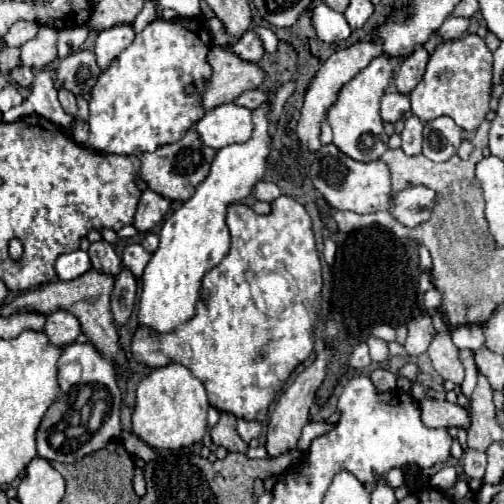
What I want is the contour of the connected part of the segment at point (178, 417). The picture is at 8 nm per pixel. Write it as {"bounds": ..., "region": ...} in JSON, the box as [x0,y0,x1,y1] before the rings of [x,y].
{"bounds":[132,364,208,450],"region":[[[168,364],[154,368],[136,390],[136,408],[132,414],[134,434],[152,448],[178,450],[196,444],[206,434],[206,410],[208,398],[200,380],[188,372],[182,364]]]}

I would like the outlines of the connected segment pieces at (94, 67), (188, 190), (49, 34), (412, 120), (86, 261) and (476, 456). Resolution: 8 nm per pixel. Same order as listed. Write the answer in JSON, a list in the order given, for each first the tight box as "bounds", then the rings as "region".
[{"bounds":[54,50,102,98],"region":[[[82,50],[82,52],[76,52],[76,54],[66,56],[66,58],[58,64],[54,86],[56,86],[58,90],[60,90],[60,88],[66,88],[66,90],[70,90],[76,98],[82,98],[82,96],[88,96],[88,94],[90,94],[90,90],[94,88],[100,72],[102,72],[102,70],[100,70],[98,64],[96,64],[94,52]]]},{"bounds":[138,128,216,202],"region":[[[190,128],[188,132],[184,132],[184,136],[178,142],[164,144],[156,148],[156,152],[152,154],[142,154],[138,174],[148,184],[150,190],[158,192],[168,200],[184,202],[188,200],[188,196],[192,196],[196,184],[200,184],[200,180],[204,180],[204,176],[208,174],[208,164],[212,164],[214,154],[216,150],[200,144],[200,140],[196,140],[196,132],[192,132]]]},{"bounds":[20,26,58,68],"region":[[[40,26],[38,36],[20,48],[20,62],[28,68],[44,68],[56,58],[58,32],[54,28]]]},{"bounds":[402,116,424,156],"region":[[[408,116],[404,132],[402,132],[402,150],[408,156],[420,154],[422,152],[422,126],[424,122],[418,116]]]},{"bounds":[56,250,92,280],"region":[[[74,250],[68,254],[62,254],[56,262],[56,272],[60,280],[74,280],[78,276],[82,276],[84,272],[88,272],[92,268],[90,264],[90,256],[84,250]]]},{"bounds":[458,450,486,480],"region":[[[464,450],[464,454],[458,460],[458,464],[462,466],[462,470],[464,470],[464,474],[468,478],[482,480],[482,476],[486,472],[486,454],[484,452],[476,452],[476,450]]]}]

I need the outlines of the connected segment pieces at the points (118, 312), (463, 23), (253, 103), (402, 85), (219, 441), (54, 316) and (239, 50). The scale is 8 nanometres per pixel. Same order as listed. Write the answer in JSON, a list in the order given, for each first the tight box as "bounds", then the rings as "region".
[{"bounds":[112,268,138,326],"region":[[[124,268],[116,276],[116,284],[112,290],[112,318],[116,326],[124,326],[128,322],[134,310],[136,290],[138,290],[136,278],[132,276],[132,272],[128,272],[128,268]]]},{"bounds":[438,16,468,40],"region":[[[448,16],[448,18],[444,20],[444,24],[440,26],[438,34],[442,36],[442,40],[456,40],[456,38],[460,38],[466,30],[468,30],[468,20],[466,20],[466,18]]]},{"bounds":[234,90,268,110],"region":[[[246,90],[246,92],[242,92],[234,102],[236,102],[238,106],[244,106],[244,108],[254,110],[254,108],[258,108],[266,98],[268,98],[268,96],[266,96],[266,92],[262,92],[262,90]]]},{"bounds":[394,46,428,94],"region":[[[418,46],[414,50],[412,56],[404,58],[400,68],[394,74],[394,82],[396,82],[396,90],[400,94],[410,94],[412,88],[416,88],[416,84],[422,80],[424,70],[426,70],[426,62],[428,62],[428,52]]]},{"bounds":[210,412,248,452],"region":[[[222,412],[220,414],[220,420],[214,428],[210,428],[210,436],[212,436],[212,442],[216,446],[224,446],[226,450],[230,452],[246,452],[248,444],[244,440],[240,440],[238,432],[236,432],[236,416],[228,414],[228,412]]]},{"bounds":[44,310,82,348],"region":[[[56,310],[48,316],[44,334],[48,336],[50,344],[64,348],[64,346],[70,346],[76,342],[76,338],[82,334],[82,328],[74,314],[70,314],[68,310]]]},{"bounds":[230,30,264,64],"region":[[[252,30],[244,32],[242,38],[236,40],[236,42],[230,46],[230,50],[232,50],[236,56],[240,56],[244,62],[252,62],[252,64],[256,64],[256,62],[264,56],[264,46],[262,46],[262,42],[258,40],[258,36],[256,36]]]}]

